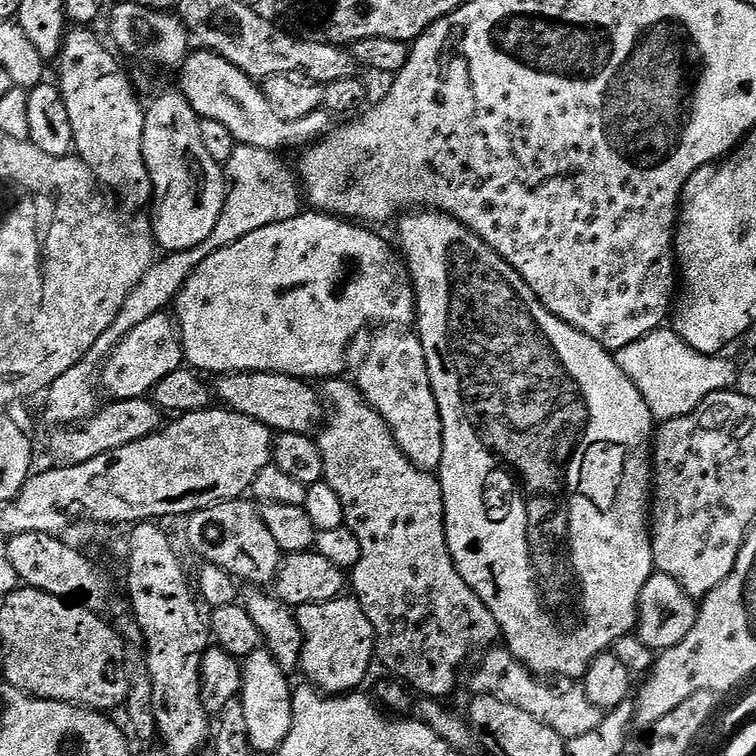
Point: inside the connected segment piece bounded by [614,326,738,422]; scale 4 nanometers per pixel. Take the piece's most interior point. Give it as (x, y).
(673, 378)

